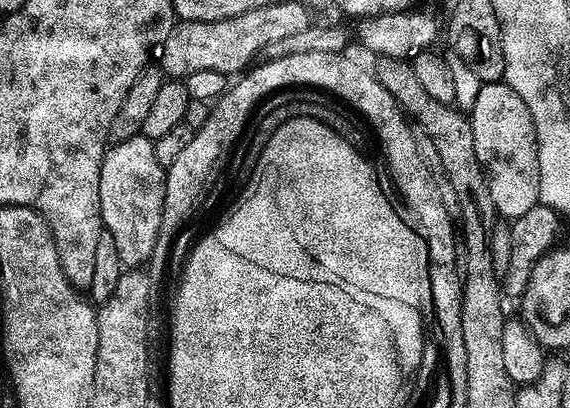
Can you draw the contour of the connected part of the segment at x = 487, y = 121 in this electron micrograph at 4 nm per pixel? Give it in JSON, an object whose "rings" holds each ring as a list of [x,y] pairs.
{"rings":[[[499,82],[483,84],[468,115],[472,138],[476,141],[476,158],[490,181],[494,211],[499,217],[507,216],[506,220],[513,222],[540,203],[540,158],[532,114],[516,90]]]}

